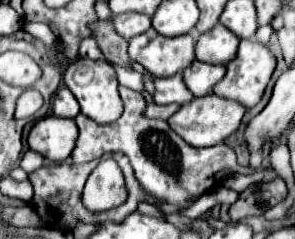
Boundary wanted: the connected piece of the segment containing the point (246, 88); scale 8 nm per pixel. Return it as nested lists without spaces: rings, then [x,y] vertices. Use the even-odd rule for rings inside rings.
[[[243,39],[239,43],[239,51],[235,55],[235,59],[231,59],[227,63],[227,75],[213,87],[213,93],[225,99],[233,99],[239,101],[245,107],[253,107],[261,101],[263,91],[273,75],[275,69],[275,55],[267,49],[267,45],[255,41],[255,39]]]

